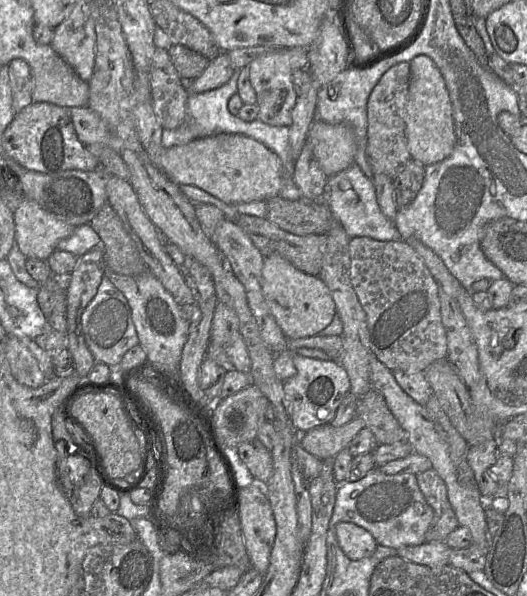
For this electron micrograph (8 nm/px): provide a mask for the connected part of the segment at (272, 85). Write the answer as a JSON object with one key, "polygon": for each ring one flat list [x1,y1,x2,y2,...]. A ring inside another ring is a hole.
{"polygon":[[295,47,275,50,253,60,249,65,249,79,256,93,258,119,272,126,290,127,292,111,297,102,292,75,295,70,307,69,307,48]]}

